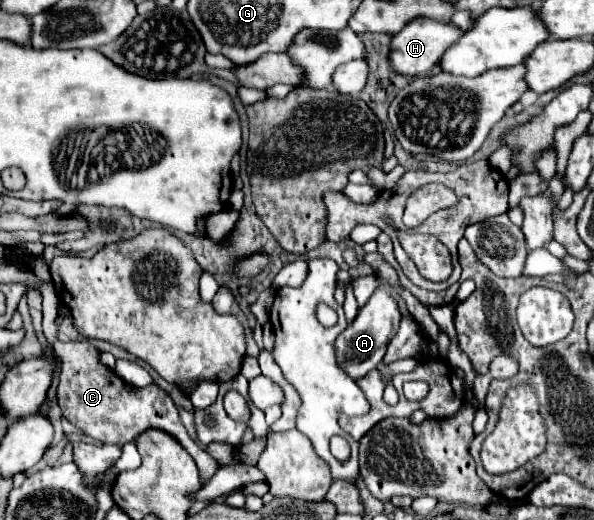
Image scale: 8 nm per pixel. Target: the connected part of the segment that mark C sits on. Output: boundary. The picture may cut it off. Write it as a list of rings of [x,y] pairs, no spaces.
[[[53,283],[40,284],[38,290],[43,297],[43,333],[54,348],[54,352],[58,352],[58,358],[62,360],[60,382],[58,382],[56,392],[58,404],[62,408],[62,416],[96,442],[126,444],[126,442],[136,440],[136,436],[146,432],[148,428],[162,430],[162,432],[170,434],[172,438],[176,438],[184,446],[184,450],[194,458],[194,462],[200,470],[202,484],[206,484],[216,474],[218,462],[208,452],[200,450],[196,446],[196,442],[188,436],[184,424],[178,418],[178,408],[174,406],[170,396],[164,390],[160,390],[158,386],[134,388],[134,386],[126,384],[114,370],[106,368],[100,362],[100,350],[86,340],[84,342],[70,342],[70,344],[58,342],[55,320],[58,316],[57,307],[60,298],[56,294]]]

